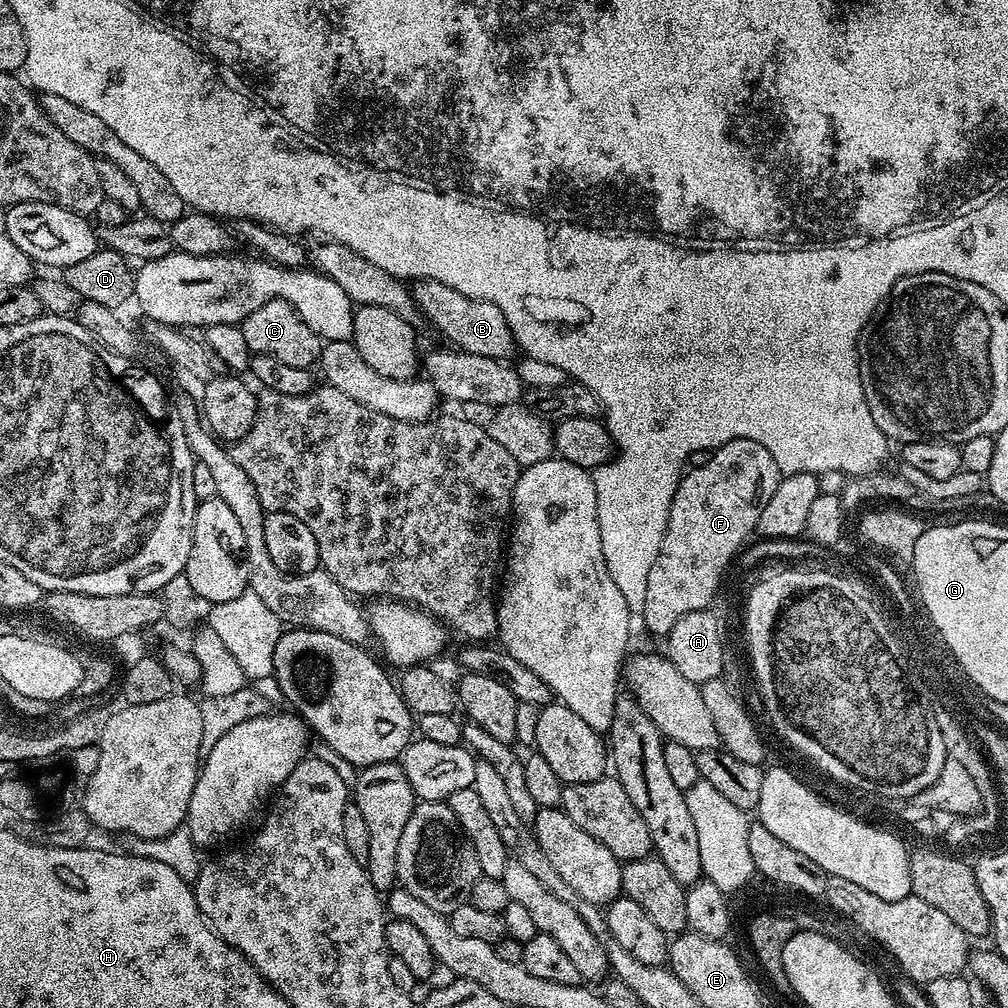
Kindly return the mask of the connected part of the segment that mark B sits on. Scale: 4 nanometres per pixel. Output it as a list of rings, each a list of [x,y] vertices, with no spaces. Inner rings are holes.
[[[434,279],[415,280],[410,288],[412,299],[421,315],[430,320],[437,330],[457,349],[496,360],[505,361],[516,352],[516,343],[512,328],[502,310],[496,303],[472,299],[445,283]]]

